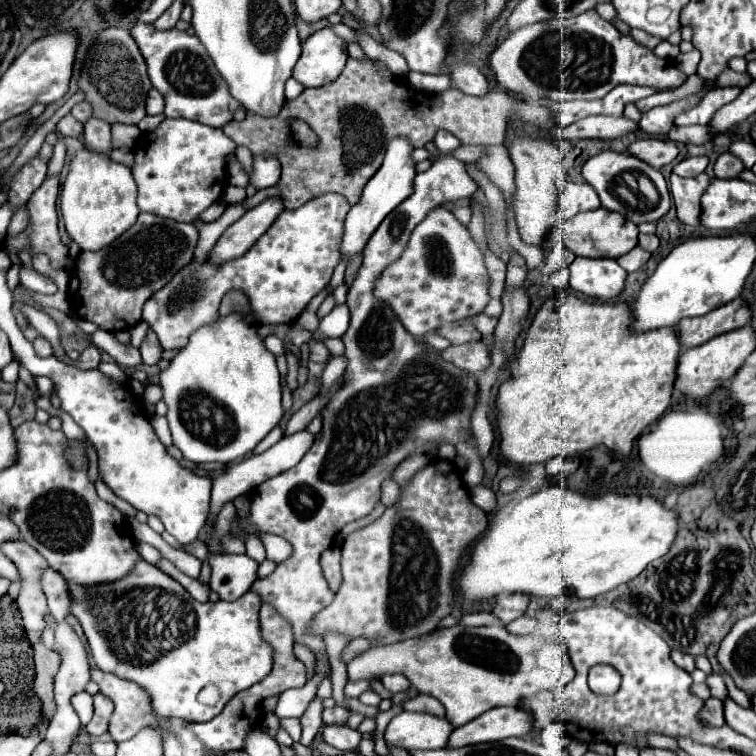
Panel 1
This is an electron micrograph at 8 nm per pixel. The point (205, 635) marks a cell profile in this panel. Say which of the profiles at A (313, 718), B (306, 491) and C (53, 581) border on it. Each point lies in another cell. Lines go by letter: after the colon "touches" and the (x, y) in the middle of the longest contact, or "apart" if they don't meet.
A: apart
B: touches (258, 594)
C: touches (69, 596)

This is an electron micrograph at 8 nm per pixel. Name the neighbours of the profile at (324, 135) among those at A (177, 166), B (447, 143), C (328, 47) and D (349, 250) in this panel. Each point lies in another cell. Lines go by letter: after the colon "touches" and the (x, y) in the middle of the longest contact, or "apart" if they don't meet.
A: touches (228, 137)
B: touches (450, 133)
C: touches (331, 81)
D: touches (382, 162)

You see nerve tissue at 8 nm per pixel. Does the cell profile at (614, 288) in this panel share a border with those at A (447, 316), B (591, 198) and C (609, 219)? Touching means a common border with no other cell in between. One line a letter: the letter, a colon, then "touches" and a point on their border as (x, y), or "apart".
A: apart
B: apart
C: touches (596, 258)

